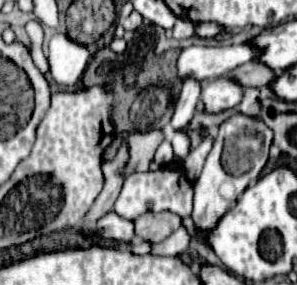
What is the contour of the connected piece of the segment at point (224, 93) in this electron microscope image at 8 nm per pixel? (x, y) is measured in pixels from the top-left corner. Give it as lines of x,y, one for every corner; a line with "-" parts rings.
219,78
203,86
201,90
201,102
205,106
207,114
217,114
223,110
229,110
237,106
243,98
243,86
237,82
231,82
229,78

